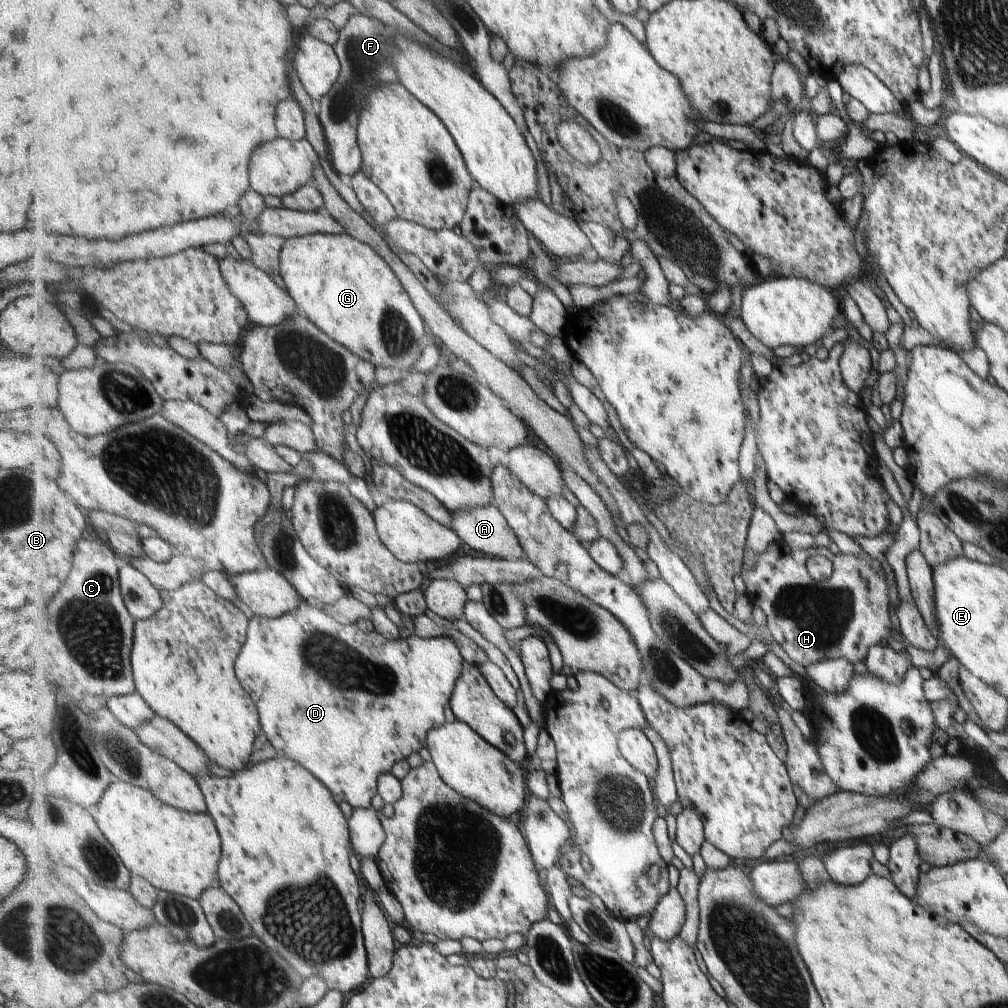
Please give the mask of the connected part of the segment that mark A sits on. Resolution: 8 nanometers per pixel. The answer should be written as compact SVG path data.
M495 504L457 511L453 516L453 530L473 550L499 559L527 559L509 521Z

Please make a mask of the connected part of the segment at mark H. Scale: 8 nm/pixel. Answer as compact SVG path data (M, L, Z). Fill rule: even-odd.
M777 542L761 556L755 568L745 571L744 574L742 570L742 576L755 604L765 615L765 626L774 641L791 660L801 664L805 669L825 659L847 659L853 664L857 662L865 664L870 649L876 647L881 640L889 640L889 638L903 645L907 644L900 632L893 630L893 624L889 620L887 576L885 576L885 568L879 561L865 561L843 552L833 554L827 547L795 549L783 542ZM816 554L824 555L832 562L833 572L829 579L817 581L809 574L807 558Z

